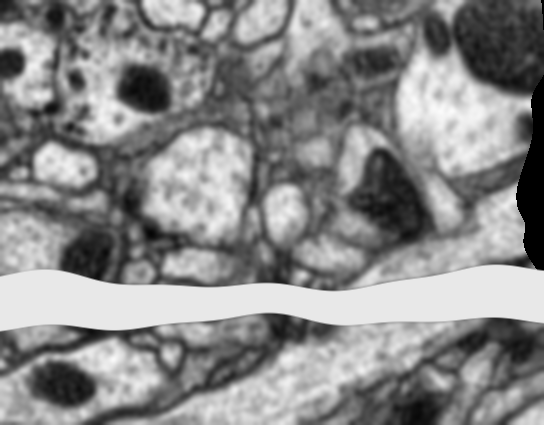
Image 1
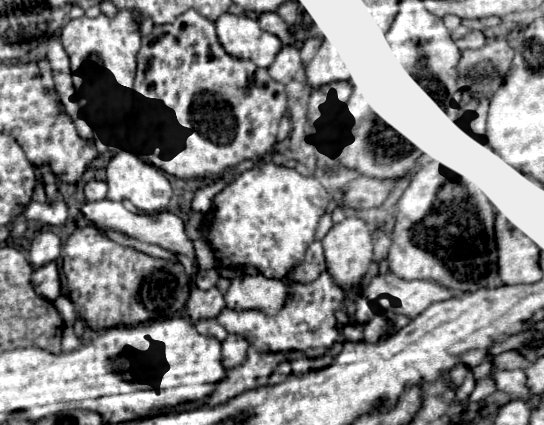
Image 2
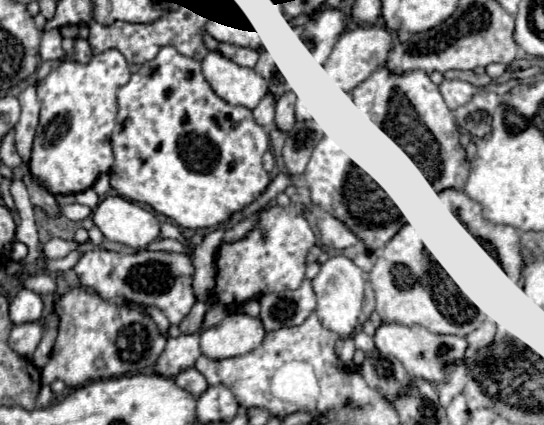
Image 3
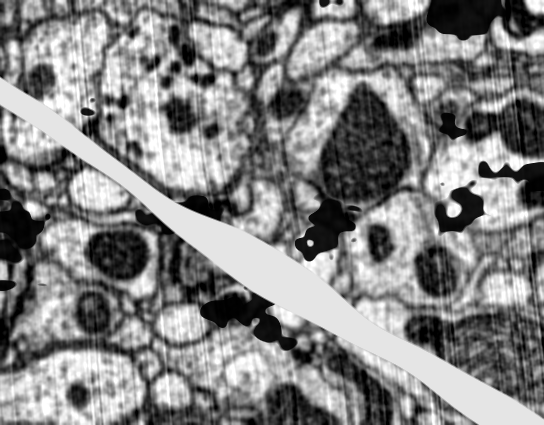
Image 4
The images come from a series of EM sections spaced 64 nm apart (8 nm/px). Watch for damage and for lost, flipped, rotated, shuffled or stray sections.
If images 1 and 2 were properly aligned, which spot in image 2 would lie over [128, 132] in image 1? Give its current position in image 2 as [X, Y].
[195, 161]

